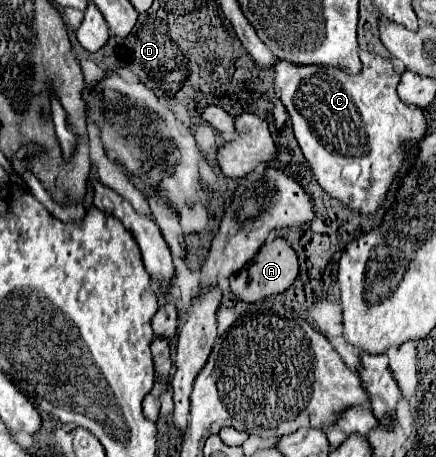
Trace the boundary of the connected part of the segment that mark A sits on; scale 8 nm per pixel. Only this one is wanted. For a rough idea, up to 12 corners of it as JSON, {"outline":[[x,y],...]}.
{"outline":[[275,238],[231,276],[243,302],[285,292],[297,278],[295,250]]}

